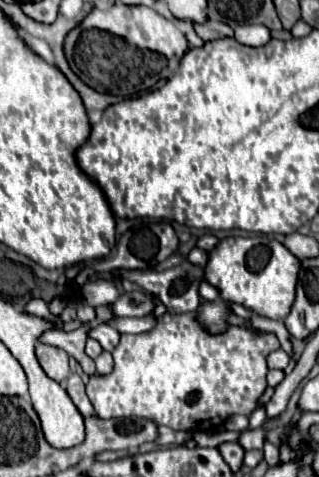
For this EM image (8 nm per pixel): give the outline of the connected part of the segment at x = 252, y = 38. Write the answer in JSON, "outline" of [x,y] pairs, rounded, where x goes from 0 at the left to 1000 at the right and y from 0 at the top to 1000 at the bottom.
{"outline":[[[749,52],[737,61],[737,82],[762,94],[818,99],[824,82],[843,82],[843,61],[824,52]]]}

